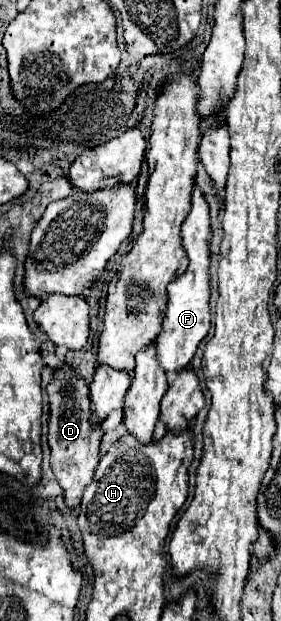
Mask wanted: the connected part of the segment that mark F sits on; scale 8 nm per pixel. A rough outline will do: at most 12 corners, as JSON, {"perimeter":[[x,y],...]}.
{"perimeter":[[193,188],[183,222],[189,268],[167,286],[155,340],[165,372],[187,368],[207,336],[209,208]]}

